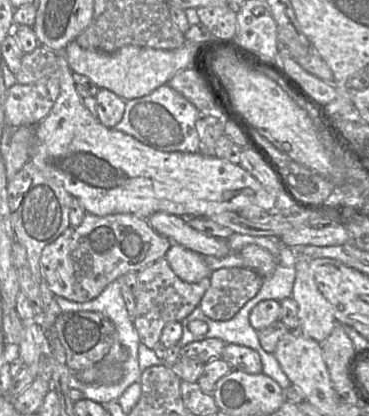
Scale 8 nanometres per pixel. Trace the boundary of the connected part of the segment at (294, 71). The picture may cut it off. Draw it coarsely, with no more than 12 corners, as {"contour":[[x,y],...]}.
{"contour":[[292,58],[285,72],[315,100],[329,104],[333,84],[309,73]]}

